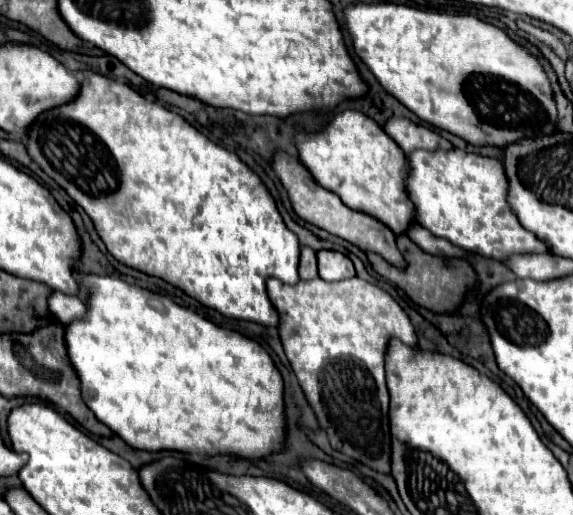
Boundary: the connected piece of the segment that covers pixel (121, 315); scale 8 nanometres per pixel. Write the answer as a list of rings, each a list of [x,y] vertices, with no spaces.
[[[76,274],[76,276],[80,280],[80,284],[84,284],[90,290],[88,314],[82,320],[74,320],[66,326],[66,346],[68,346],[70,362],[82,382],[82,398],[100,422],[104,422],[110,430],[114,430],[132,448],[148,450],[148,452],[176,450],[176,452],[200,454],[200,456],[220,456],[222,454],[222,456],[234,456],[234,458],[266,458],[270,452],[276,452],[282,448],[282,444],[286,440],[286,436],[282,432],[282,430],[286,430],[284,380],[282,380],[282,374],[278,372],[278,368],[274,366],[272,358],[268,356],[268,352],[256,340],[250,340],[240,332],[220,328],[220,326],[212,324],[210,320],[202,318],[200,314],[174,304],[170,298],[160,296],[160,294],[152,294],[152,292],[142,290],[132,284],[126,284],[120,278],[84,276],[84,274]]]

